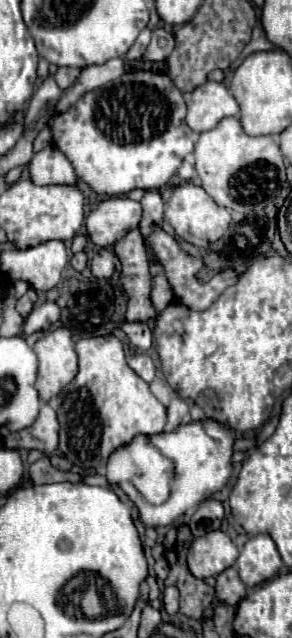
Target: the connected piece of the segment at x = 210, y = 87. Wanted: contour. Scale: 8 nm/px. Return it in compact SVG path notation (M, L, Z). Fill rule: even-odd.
M207 80L199 88L191 92L187 102L187 124L195 132L211 130L223 120L225 116L237 116L239 104L235 102L233 94L221 84Z

